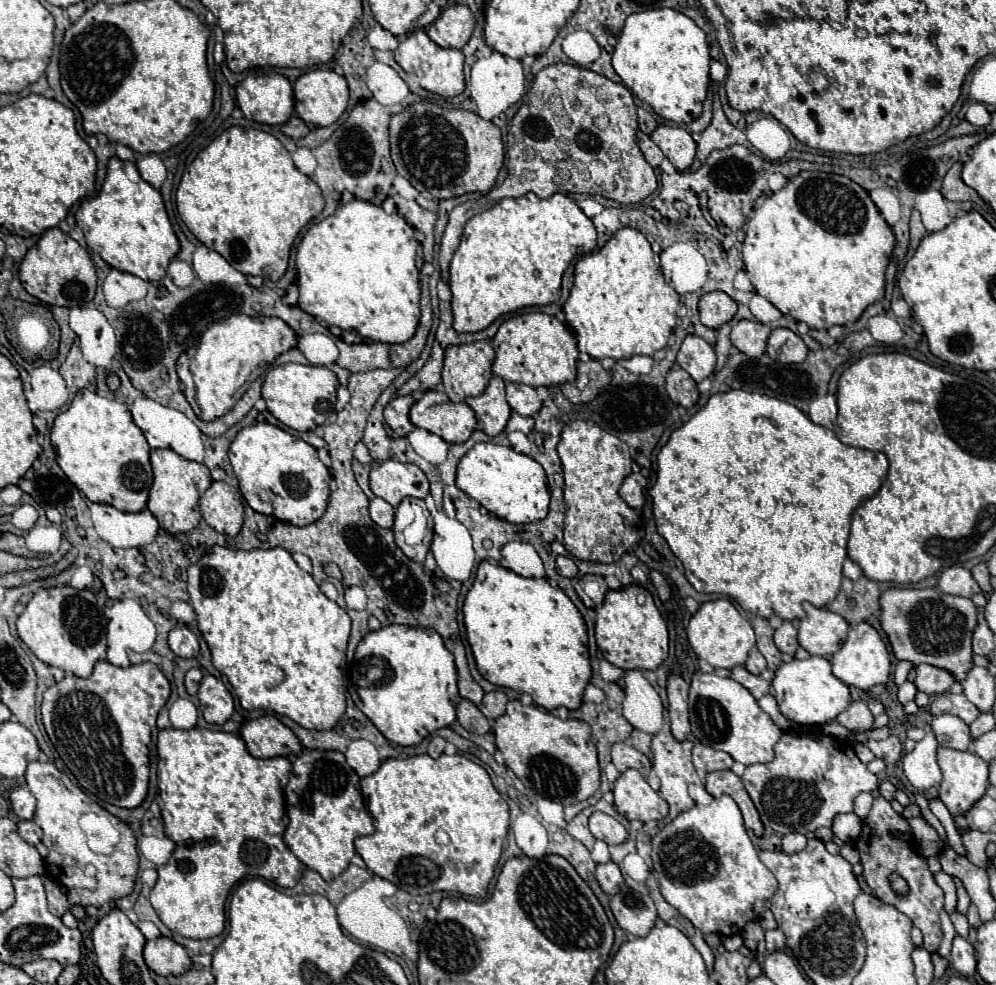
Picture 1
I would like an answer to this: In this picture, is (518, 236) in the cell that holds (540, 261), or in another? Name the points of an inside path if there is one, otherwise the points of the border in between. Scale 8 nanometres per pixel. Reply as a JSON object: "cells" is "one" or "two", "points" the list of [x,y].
{"cells":"one","points":[[534,245]]}

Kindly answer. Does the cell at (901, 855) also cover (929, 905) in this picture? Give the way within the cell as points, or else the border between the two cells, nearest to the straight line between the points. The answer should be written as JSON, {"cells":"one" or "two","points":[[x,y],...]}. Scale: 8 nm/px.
{"cells":"one","points":[[919,895]]}

